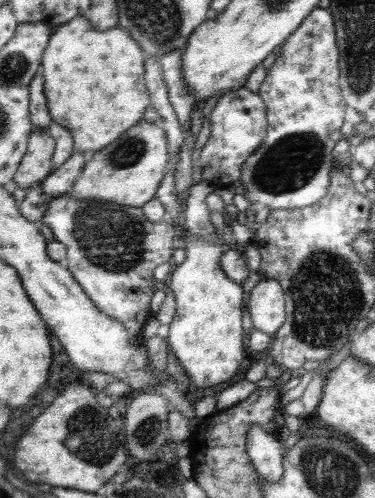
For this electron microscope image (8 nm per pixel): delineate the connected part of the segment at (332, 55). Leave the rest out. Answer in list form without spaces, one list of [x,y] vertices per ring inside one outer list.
[[[316,7],[306,18],[300,23],[300,26],[286,38],[285,43],[280,46],[280,49],[276,52],[276,60],[269,67],[265,69],[266,78],[262,81],[258,94],[262,97],[264,104],[266,105],[268,129],[265,136],[265,140],[261,146],[251,154],[251,157],[247,159],[247,163],[242,167],[242,177],[238,181],[238,188],[243,195],[251,203],[260,203],[268,207],[271,210],[284,210],[284,209],[302,209],[310,207],[312,204],[319,202],[327,193],[330,186],[330,176],[333,166],[332,152],[335,145],[343,140],[341,134],[341,126],[344,120],[345,109],[347,108],[342,98],[342,90],[338,84],[340,78],[340,68],[338,64],[338,44],[336,44],[336,30],[334,26],[334,19],[328,9],[322,7]]]

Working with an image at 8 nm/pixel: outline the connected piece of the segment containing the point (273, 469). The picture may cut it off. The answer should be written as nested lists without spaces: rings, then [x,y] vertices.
[[[252,426],[246,434],[245,453],[261,479],[280,482],[284,474],[283,446],[260,426]]]

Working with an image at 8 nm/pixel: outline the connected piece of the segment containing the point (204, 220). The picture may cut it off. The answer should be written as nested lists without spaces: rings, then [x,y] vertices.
[[[202,181],[194,184],[188,194],[185,227],[190,236],[199,235],[204,240],[216,238],[216,226],[209,222],[210,212],[205,202],[206,197],[216,191],[216,188],[208,182]]]

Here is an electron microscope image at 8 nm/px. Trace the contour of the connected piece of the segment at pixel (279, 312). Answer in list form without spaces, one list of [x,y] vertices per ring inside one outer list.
[[[262,278],[250,290],[248,312],[256,330],[274,336],[286,318],[285,296],[280,284]]]

